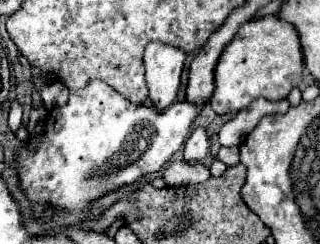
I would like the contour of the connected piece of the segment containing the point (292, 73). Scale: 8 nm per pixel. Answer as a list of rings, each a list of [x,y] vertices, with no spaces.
[[[277,16],[245,22],[233,40],[223,48],[215,68],[215,92],[211,106],[217,114],[235,114],[247,108],[255,98],[281,100],[303,78],[303,54],[297,30]]]

